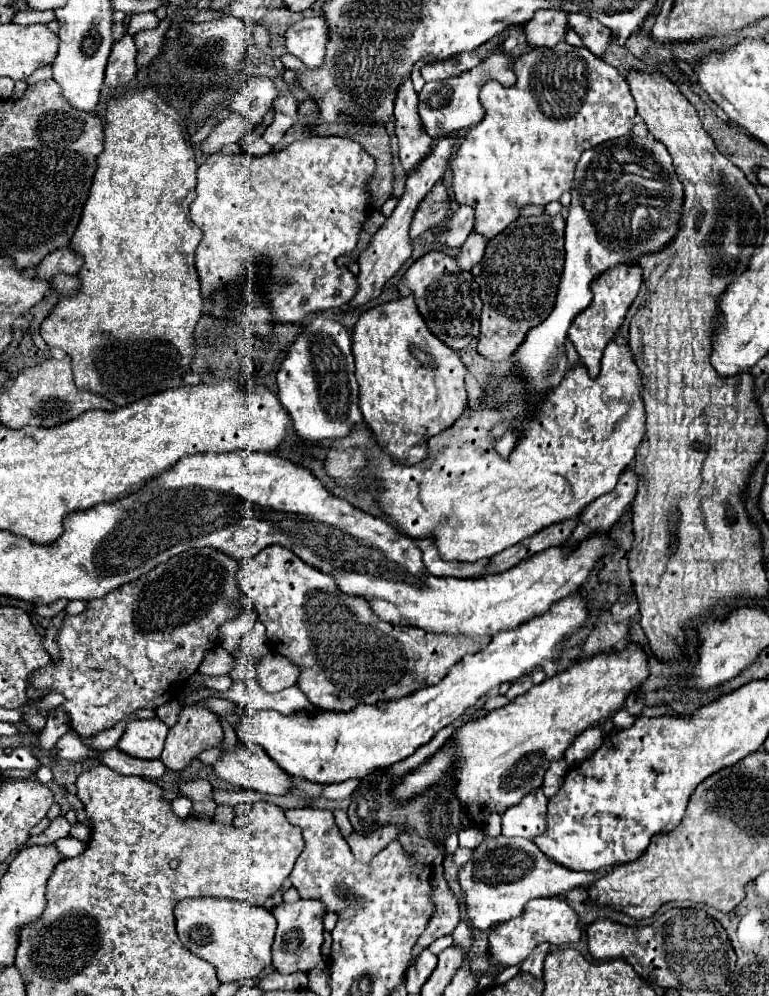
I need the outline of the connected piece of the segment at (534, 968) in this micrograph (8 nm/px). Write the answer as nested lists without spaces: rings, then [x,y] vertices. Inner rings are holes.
[[[546,942],[546,944],[542,944],[542,946],[536,946],[532,952],[530,952],[530,956],[522,962],[522,972],[528,972],[528,974],[532,974],[534,978],[538,978],[538,976],[542,976],[542,970],[544,970],[544,958],[546,958],[546,954],[550,952],[550,944]]]

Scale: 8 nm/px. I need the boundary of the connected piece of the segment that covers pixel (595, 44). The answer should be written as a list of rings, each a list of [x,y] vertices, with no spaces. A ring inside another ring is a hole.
[[[570,14],[570,26],[582,38],[584,46],[590,52],[594,52],[596,56],[604,54],[604,50],[608,46],[608,38],[612,36],[612,30],[602,26],[598,20],[586,18],[582,14]]]

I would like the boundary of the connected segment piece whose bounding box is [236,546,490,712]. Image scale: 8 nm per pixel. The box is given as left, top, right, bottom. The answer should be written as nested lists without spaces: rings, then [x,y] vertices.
[[[266,546],[254,558],[240,560],[240,570],[236,574],[244,594],[254,602],[260,622],[266,626],[266,634],[274,652],[290,658],[298,666],[298,688],[322,710],[350,712],[360,704],[390,702],[420,690],[422,686],[438,684],[448,670],[462,660],[462,656],[476,654],[488,646],[488,636],[448,636],[448,634],[430,634],[414,626],[396,626],[382,622],[368,606],[366,600],[356,596],[346,596],[338,590],[334,580],[306,562],[302,562],[294,552],[284,546]]]

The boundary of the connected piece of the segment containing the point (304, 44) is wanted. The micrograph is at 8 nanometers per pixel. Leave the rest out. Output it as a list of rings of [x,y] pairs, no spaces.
[[[316,16],[316,18],[304,18],[292,24],[286,32],[286,48],[290,54],[298,56],[308,68],[318,68],[324,58],[326,58],[326,42],[328,42],[328,32],[330,28],[326,26],[326,18]]]

